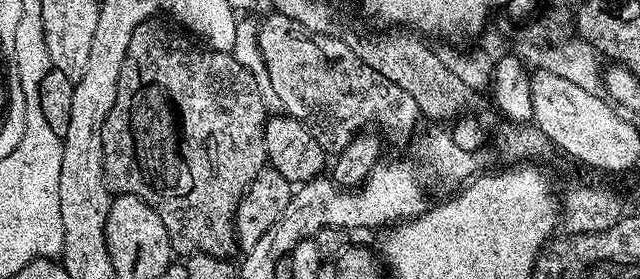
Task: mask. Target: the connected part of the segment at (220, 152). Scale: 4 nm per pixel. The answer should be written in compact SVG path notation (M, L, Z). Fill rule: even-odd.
M152 18L141 26L137 26L137 30L133 30L133 42L129 42L129 50L125 54L125 62L121 66L121 74L117 78L117 98L113 98L113 106L109 110L109 114L105 118L105 126L101 130L101 146L103 147L103 181L107 187L107 191L115 196L136 196L144 200L148 206L152 208L157 214L157 218L161 218L161 222L165 222L165 230L169 234L169 242L171 243L172 253L181 254L180 257L186 258L188 256L195 256L200 252L201 254L209 254L210 256L222 256L224 258L234 257L234 252L237 252L237 241L235 238L235 211L237 210L243 195L247 193L247 187L254 182L257 174L263 171L267 164L267 151L265 150L265 138L263 137L263 128L266 126L269 119L268 108L263 101L261 90L258 89L257 82L254 81L249 70L243 65L239 65L235 61L231 52L216 52L206 46L200 46L198 43L191 44L192 37L184 34L182 31L170 32L163 24L158 24L158 19Z

